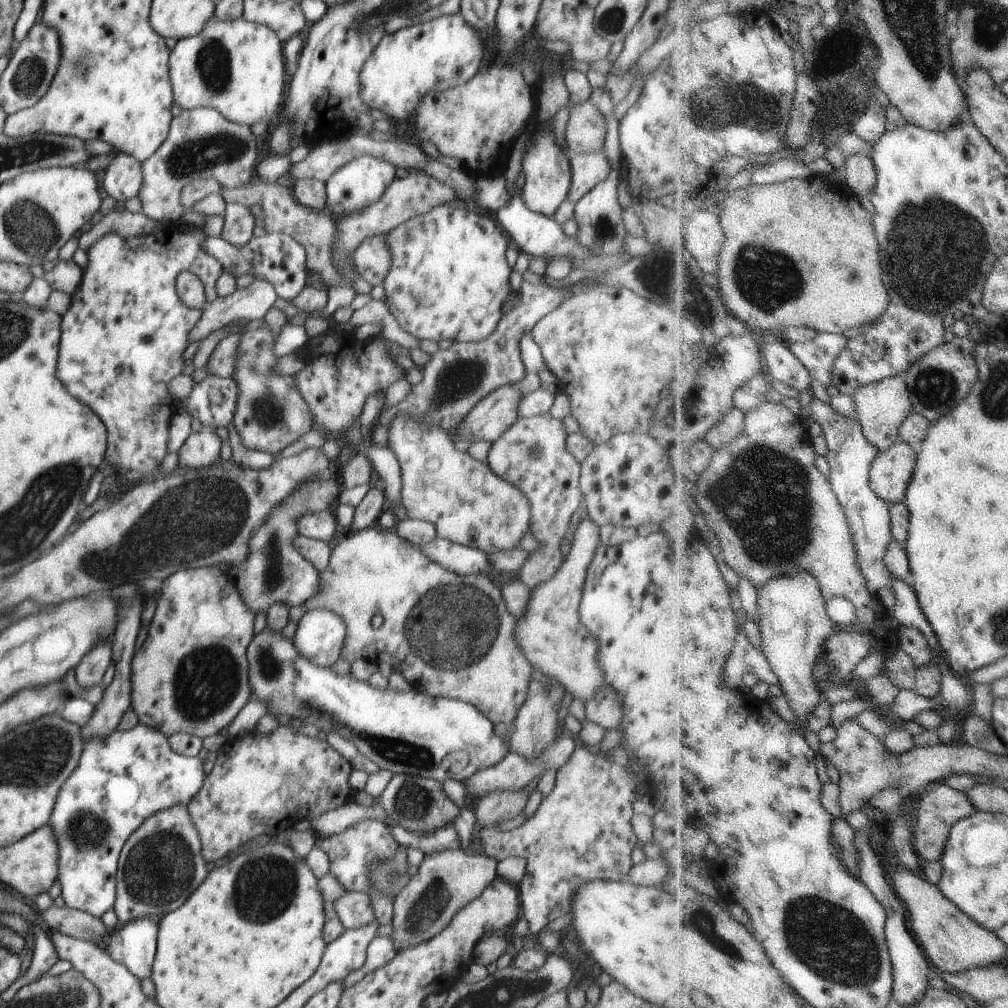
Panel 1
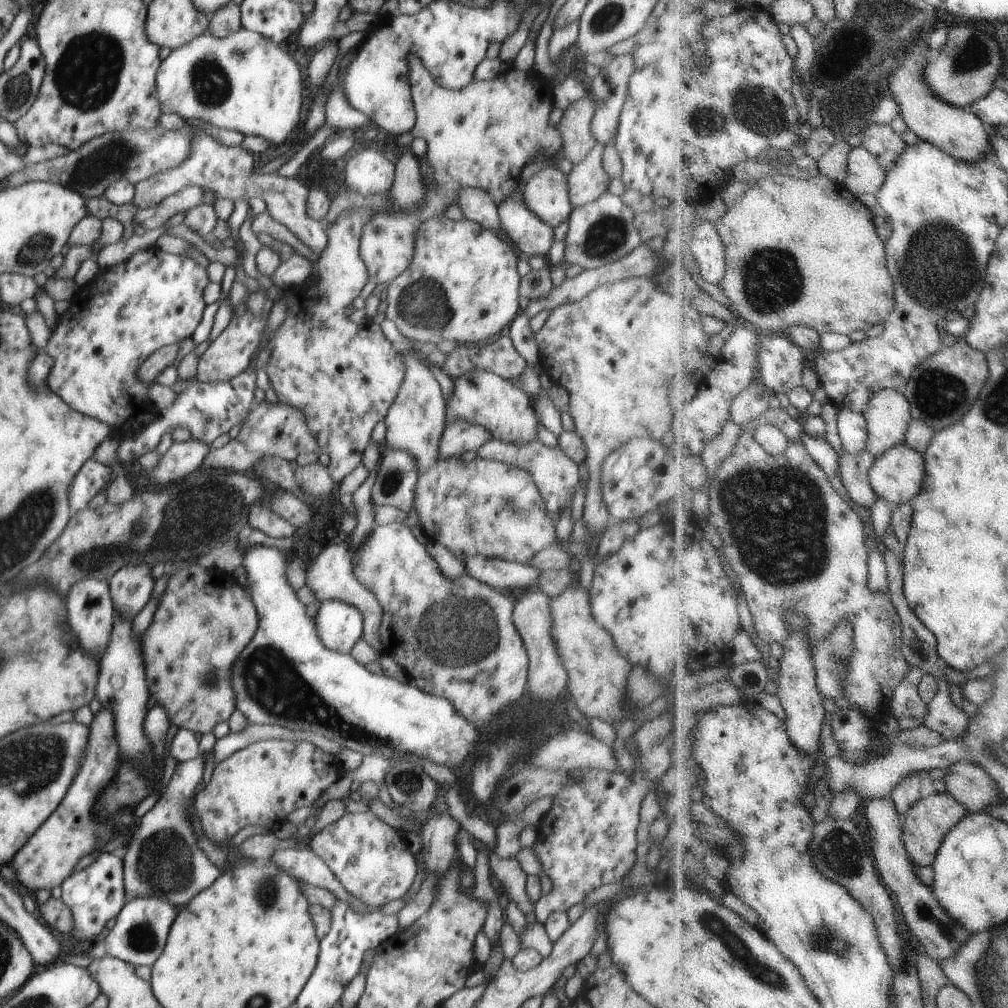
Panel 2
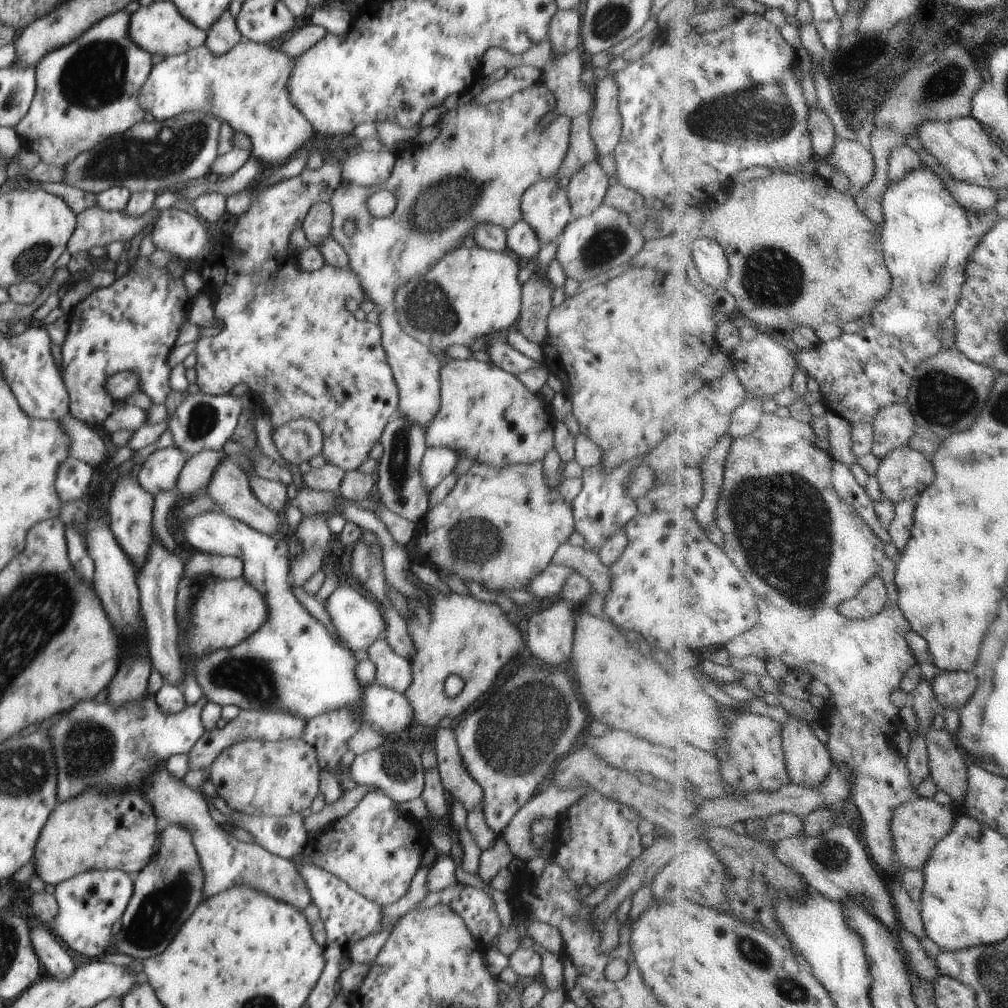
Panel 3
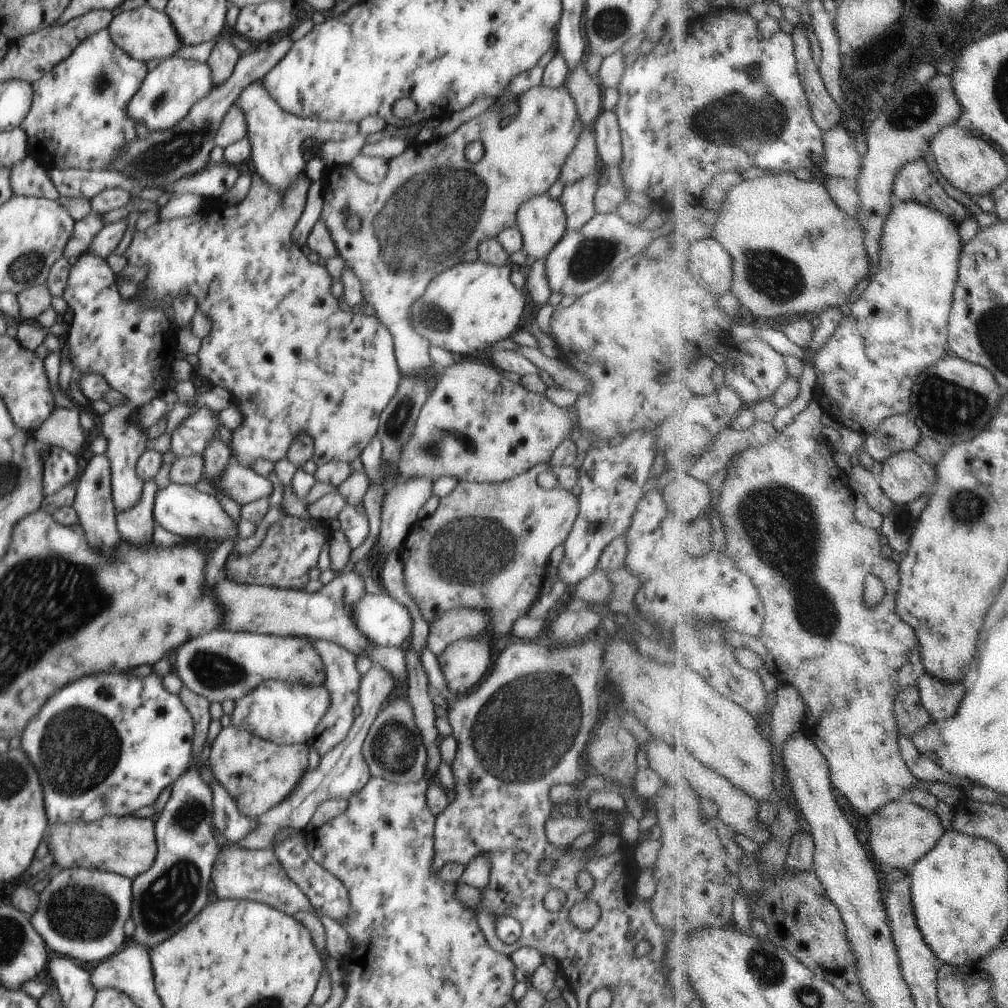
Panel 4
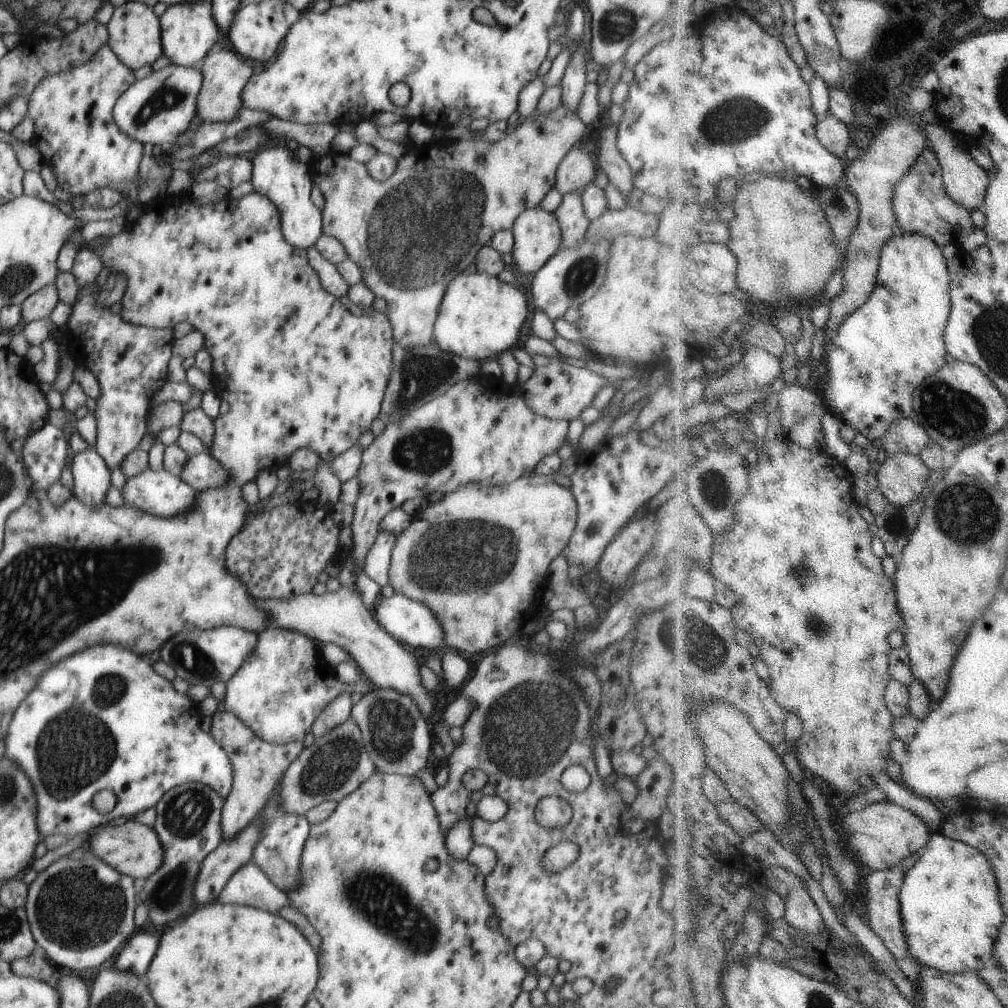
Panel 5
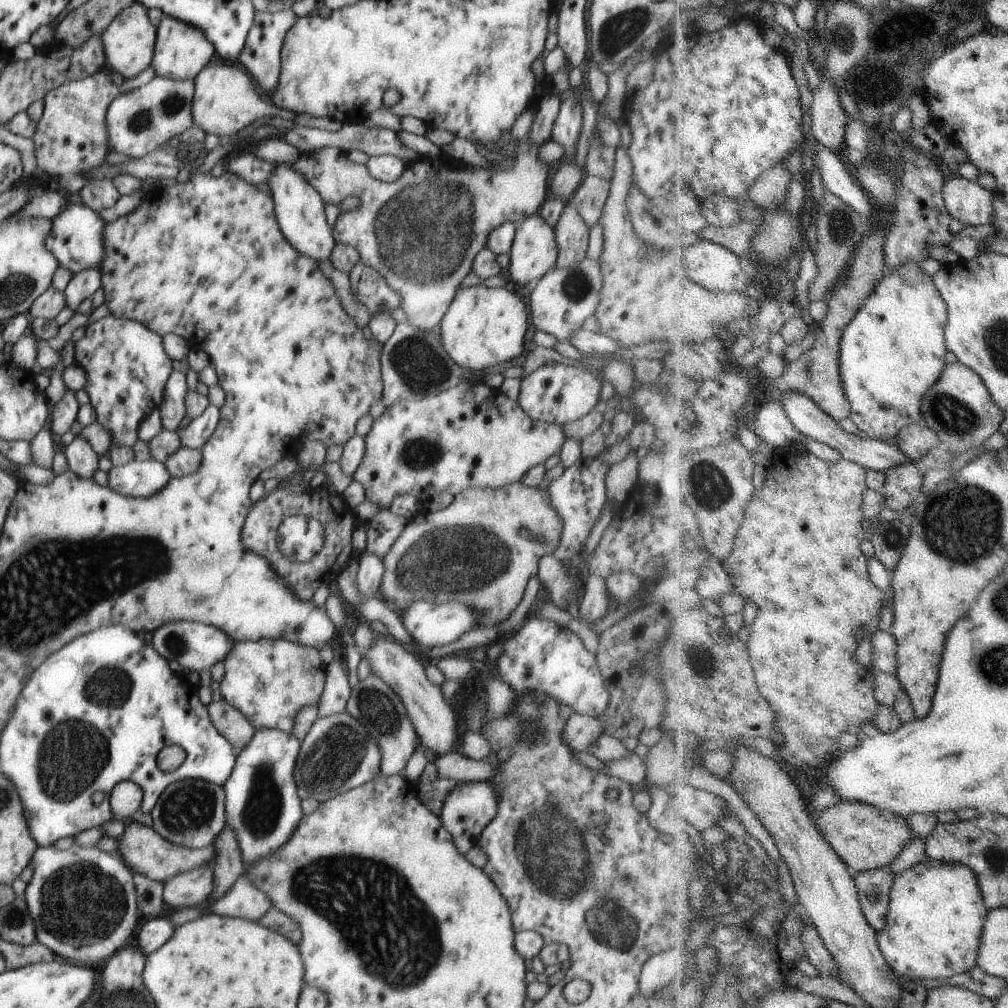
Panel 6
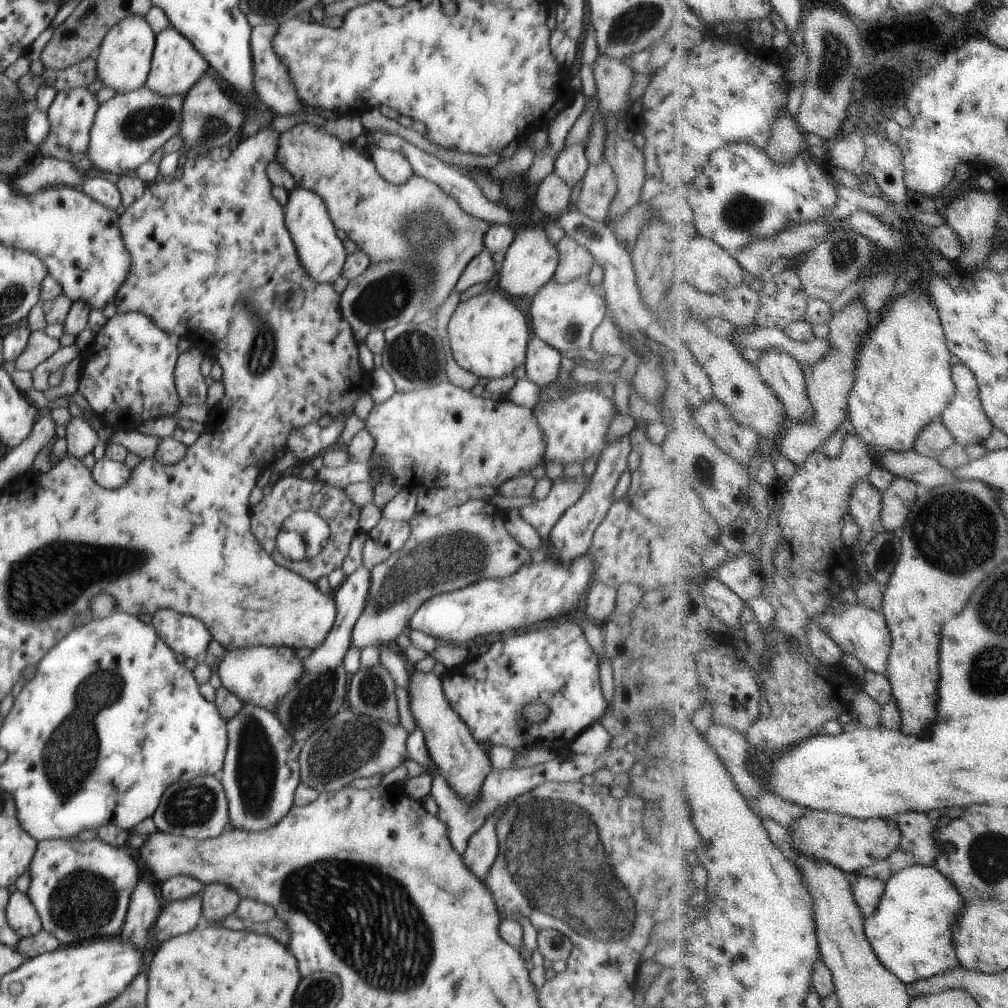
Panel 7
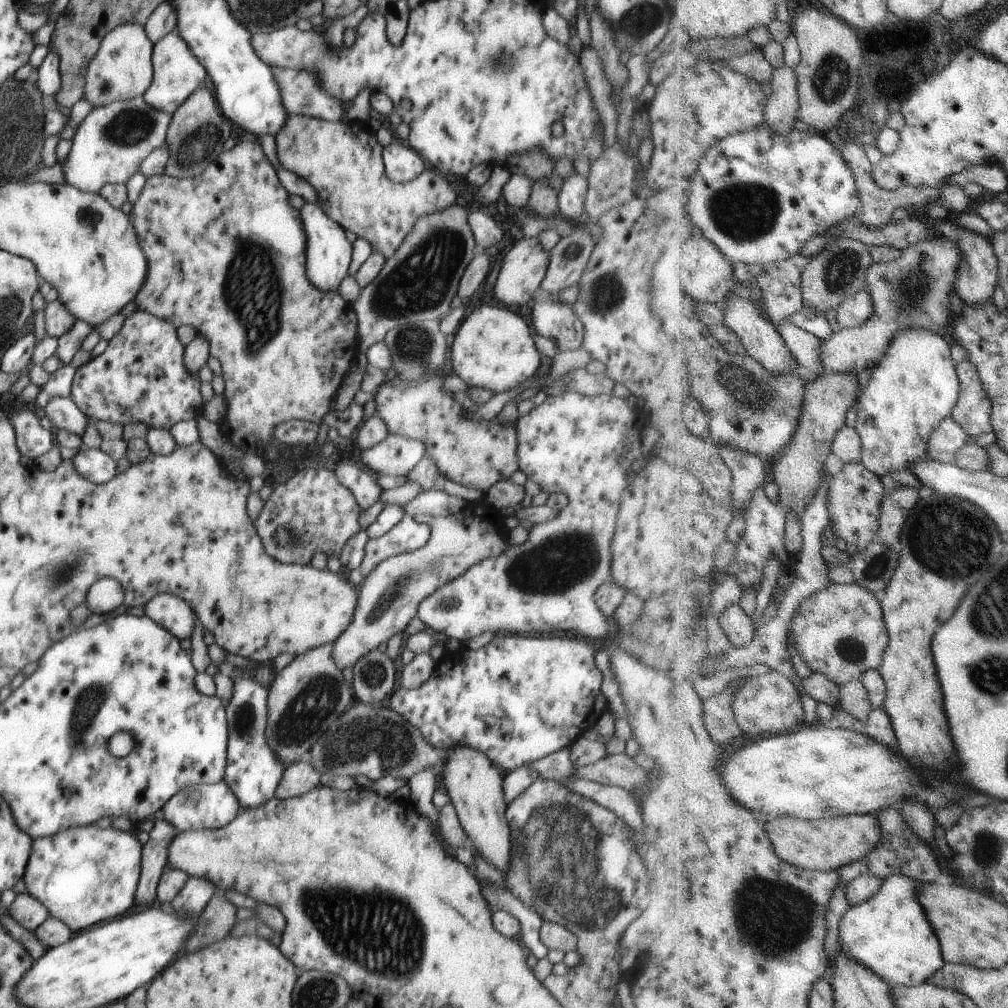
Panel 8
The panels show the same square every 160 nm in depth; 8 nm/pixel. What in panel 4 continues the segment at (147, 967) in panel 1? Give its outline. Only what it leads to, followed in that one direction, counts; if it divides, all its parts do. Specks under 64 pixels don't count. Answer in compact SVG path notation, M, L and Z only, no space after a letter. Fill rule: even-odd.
M182 685L178 695L194 721L193 754L196 759L199 759L202 750L204 750L208 726L211 722L208 710L210 702L207 698L194 694L186 685ZM198 771L184 773L173 784L172 794L164 808L164 812L155 821L155 837L157 850L152 866L140 876L134 877L132 881L132 912L131 918L134 921L134 934L129 941L138 943L150 950L176 934L186 922L190 922L204 904L213 898L211 893L211 874L213 864L222 846L216 844L212 835L213 815L213 792L208 785L202 781Z

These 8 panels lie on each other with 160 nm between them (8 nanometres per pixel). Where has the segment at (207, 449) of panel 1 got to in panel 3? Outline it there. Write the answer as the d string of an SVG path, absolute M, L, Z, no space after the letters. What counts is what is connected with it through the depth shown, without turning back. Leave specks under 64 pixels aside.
M176 445L157 449L142 463L136 479L155 498L160 492L170 492L177 488L178 477L187 460L187 454Z

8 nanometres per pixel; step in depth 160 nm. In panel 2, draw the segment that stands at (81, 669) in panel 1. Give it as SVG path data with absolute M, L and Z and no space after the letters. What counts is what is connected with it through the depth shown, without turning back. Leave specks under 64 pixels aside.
M82 580L78 582L66 600L66 612L68 612L68 622L80 642L80 646L94 654L96 658L102 658L100 652L106 650L108 642L110 642L110 630L112 630L112 604L110 604L110 596L108 596L108 584L100 582L100 580Z

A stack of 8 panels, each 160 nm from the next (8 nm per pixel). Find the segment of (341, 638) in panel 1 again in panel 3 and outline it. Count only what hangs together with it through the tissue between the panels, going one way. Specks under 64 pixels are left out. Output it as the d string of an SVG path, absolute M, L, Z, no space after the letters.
M340 582L337 589L326 599L324 605L334 628L336 628L340 642L352 652L366 650L378 637L384 635L387 624L384 615L381 613L380 604L368 600L365 594L354 590L348 583Z

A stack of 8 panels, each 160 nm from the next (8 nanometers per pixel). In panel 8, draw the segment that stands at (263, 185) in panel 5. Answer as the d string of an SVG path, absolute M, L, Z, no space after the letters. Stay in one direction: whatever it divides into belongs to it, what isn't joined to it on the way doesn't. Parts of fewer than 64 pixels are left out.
M305 202L299 213L306 235L306 276L324 292L338 291L340 281L349 274L353 244L346 239L344 228L334 222L318 203Z

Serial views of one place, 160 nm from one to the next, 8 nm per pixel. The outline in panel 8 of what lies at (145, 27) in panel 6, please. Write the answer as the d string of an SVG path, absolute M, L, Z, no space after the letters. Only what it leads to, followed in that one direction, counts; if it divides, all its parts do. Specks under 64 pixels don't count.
M124 23L115 26L102 39L97 53L84 70L84 100L99 107L114 101L129 101L143 96L153 79L152 53L153 42L148 38L143 25Z

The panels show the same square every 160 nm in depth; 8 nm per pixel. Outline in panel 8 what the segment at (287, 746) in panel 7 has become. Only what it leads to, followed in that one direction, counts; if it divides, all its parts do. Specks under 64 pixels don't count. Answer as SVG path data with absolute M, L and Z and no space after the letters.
M235 668L233 695L226 703L228 740L227 763L224 782L234 793L240 803L241 810L254 810L276 796L279 782L287 766L275 755L267 738L267 696L269 690L257 683L249 674L249 670Z

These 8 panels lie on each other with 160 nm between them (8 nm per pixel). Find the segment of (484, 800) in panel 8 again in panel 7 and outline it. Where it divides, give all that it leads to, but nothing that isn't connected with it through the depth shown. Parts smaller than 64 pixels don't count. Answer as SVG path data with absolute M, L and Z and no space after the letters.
M409 667L409 686L406 689L409 696L409 707L415 724L421 728L424 740L434 764L455 790L469 803L478 800L481 786L486 775L493 769L489 756L480 748L480 744L472 738L468 725L462 722L460 716L448 704L443 682L434 673L425 673Z

